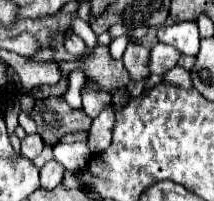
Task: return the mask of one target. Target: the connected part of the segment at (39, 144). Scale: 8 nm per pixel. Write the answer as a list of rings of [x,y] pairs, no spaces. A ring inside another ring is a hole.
[[[39,134],[25,136],[25,138],[21,140],[21,156],[25,156],[25,158],[33,160],[35,156],[39,156],[39,154],[41,154],[43,146],[45,146],[45,142],[41,140],[41,136],[39,136]]]

